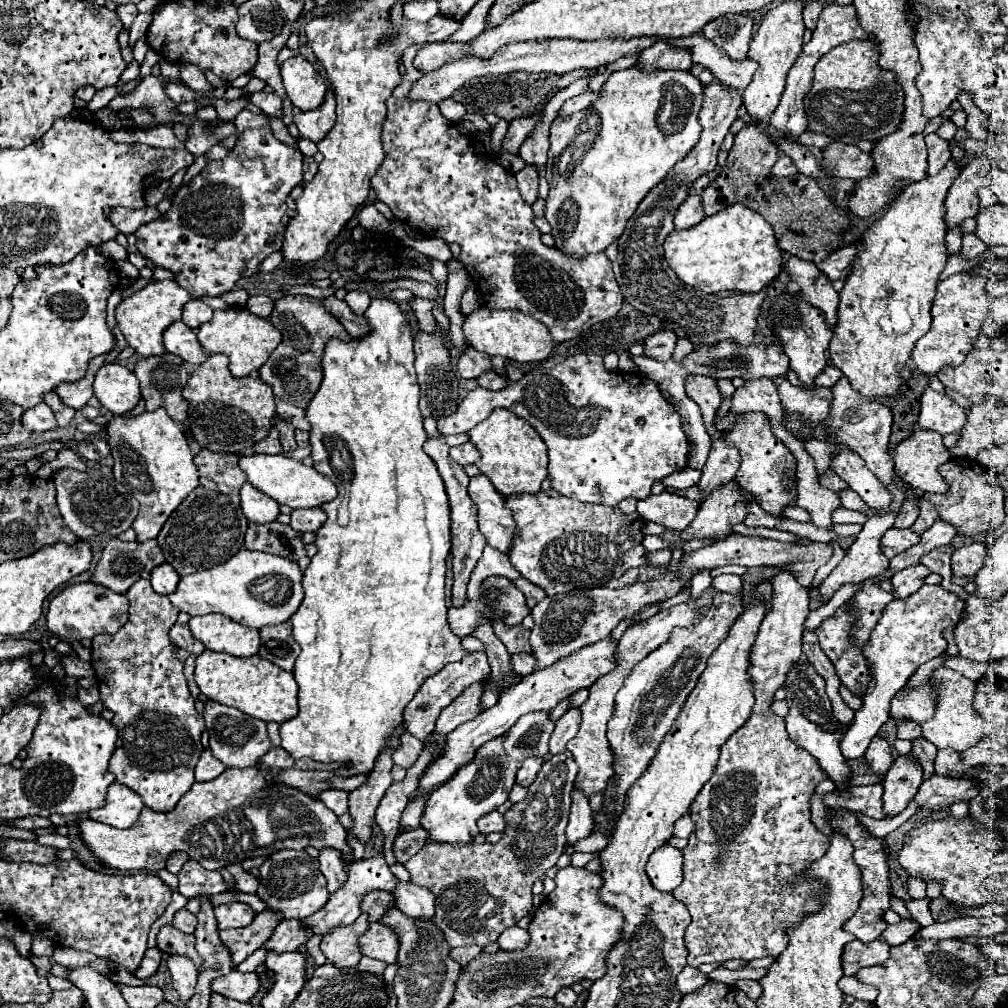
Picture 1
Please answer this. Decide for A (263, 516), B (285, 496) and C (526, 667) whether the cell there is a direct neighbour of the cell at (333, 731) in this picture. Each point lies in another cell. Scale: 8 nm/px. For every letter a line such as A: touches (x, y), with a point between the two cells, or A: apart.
A: apart
B: touches (331, 481)
C: apart

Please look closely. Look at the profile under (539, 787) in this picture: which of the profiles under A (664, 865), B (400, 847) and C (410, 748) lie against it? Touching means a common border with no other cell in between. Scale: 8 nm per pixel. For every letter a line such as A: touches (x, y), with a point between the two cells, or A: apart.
A: apart
B: touches (414, 853)
C: apart

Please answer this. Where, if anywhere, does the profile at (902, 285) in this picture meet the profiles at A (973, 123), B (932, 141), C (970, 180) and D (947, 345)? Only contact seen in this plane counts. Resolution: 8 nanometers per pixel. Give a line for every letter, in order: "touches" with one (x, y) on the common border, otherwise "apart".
A: apart
B: touches (941, 169)
C: touches (945, 196)
D: touches (930, 325)

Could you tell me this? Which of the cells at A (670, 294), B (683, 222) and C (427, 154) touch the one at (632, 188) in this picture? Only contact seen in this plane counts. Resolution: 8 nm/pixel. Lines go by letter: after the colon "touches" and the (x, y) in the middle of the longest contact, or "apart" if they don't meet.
A: touches (672, 167)
B: apart
C: touches (576, 258)

